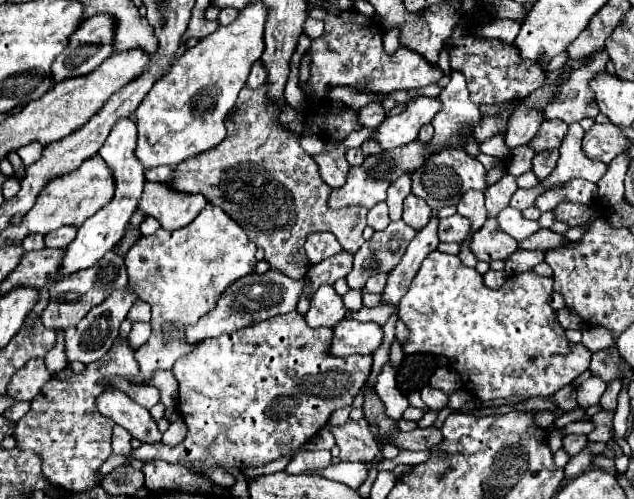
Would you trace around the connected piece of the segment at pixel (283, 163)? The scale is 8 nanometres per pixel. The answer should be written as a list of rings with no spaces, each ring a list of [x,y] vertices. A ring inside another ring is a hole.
[[[266,85],[258,89],[244,87],[236,103],[238,107],[232,109],[232,113],[228,113],[228,137],[216,149],[204,151],[196,157],[190,157],[188,161],[182,161],[182,165],[176,165],[168,185],[178,193],[202,193],[208,199],[208,203],[224,209],[224,213],[230,215],[244,229],[248,239],[256,243],[256,247],[264,249],[264,259],[270,263],[270,269],[278,269],[292,279],[302,279],[308,271],[308,259],[304,253],[306,237],[316,231],[330,231],[338,239],[342,249],[354,255],[364,243],[362,231],[366,227],[368,209],[360,205],[350,205],[341,209],[328,207],[328,197],[332,189],[324,185],[316,163],[300,147],[300,137],[290,135],[282,125],[276,123],[278,109],[266,103],[266,89]]]

